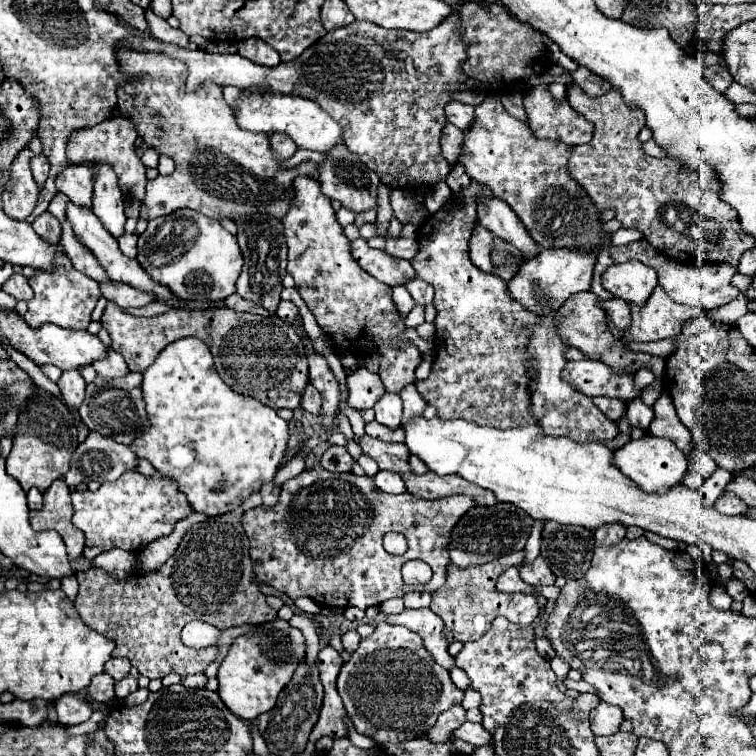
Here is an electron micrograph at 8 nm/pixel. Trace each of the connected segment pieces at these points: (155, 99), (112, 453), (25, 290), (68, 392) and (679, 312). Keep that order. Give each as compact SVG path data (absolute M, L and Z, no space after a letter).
M119 41L115 53L125 77L117 87L119 111L131 115L147 147L175 161L175 171L171 175L147 181L141 219L151 221L181 207L215 219L235 219L253 213L267 213L281 219L293 199L293 179L297 175L317 177L317 165L313 161L305 161L295 169L279 169L269 137L237 127L219 85L205 85L205 89L189 93L185 89L183 61L173 61L163 53L135 51L125 41Z
M91 431L89 437L77 445L71 457L71 469L63 475L69 487L89 481L117 481L121 473L135 469L137 455L111 437Z
M15 273L13 277L9 277L9 281L5 281L5 285L3 285L3 291L13 295L15 299L23 299L23 301L29 301L33 297L33 289L29 287L27 279L21 273Z
M63 371L61 379L57 381L63 401L69 409L79 409L79 405L85 399L85 381L77 371Z
M661 285L655 287L653 295L643 307L629 305L631 325L621 335L633 343L651 343L661 339L675 339L687 319L703 315L703 309L691 305L679 305L669 299Z

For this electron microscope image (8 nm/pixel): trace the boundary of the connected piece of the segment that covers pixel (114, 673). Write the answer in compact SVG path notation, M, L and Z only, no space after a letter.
M113 657L113 659L109 659L107 663L105 663L105 671L115 679L115 681L119 681L119 679L123 679L127 673L129 673L129 669L131 669L131 663L129 663L129 659L121 659L121 657Z

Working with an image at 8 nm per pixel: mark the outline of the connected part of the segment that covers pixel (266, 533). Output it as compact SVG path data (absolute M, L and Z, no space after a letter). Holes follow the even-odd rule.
M309 467L301 475L287 479L283 483L283 491L273 509L265 509L263 505L259 505L247 511L243 517L243 529L251 543L249 555L253 557L253 573L259 583L277 589L291 601L299 597L309 597L315 603L329 609L345 609L348 605L367 609L373 605L381 605L391 597L403 597L409 591L429 591L429 593L437 591L445 583L445 569L449 563L447 545L451 529L471 507L473 499L465 495L453 495L435 501L419 499L411 493L389 495L377 489L373 479L367 475L357 477L353 473L331 473L325 471L323 467ZM253 523L261 523L259 531L255 533ZM389 531L407 537L409 551L405 555L401 557L389 555L383 549L383 537ZM411 559L425 561L433 569L433 577L429 583L407 585L401 579L401 567Z

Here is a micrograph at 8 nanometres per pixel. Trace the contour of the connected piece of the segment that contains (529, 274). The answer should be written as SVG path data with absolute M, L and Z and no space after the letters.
M545 249L545 251L541 251L541 255L537 259L521 265L517 277L513 277L509 281L509 293L525 309L529 309L531 313L537 315L537 313L541 313L541 305L537 305L537 297L533 297L533 281L537 281L537 285L541 285L541 291L545 293L545 297L549 297L549 301L553 301L553 305L561 307L565 303L565 299L569 299L573 293L589 291L595 261L597 261L597 257L593 253L579 253L579 251L569 251L569 249Z

